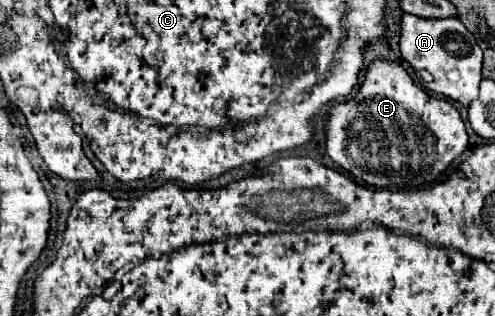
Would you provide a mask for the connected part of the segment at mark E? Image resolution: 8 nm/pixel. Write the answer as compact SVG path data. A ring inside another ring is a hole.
M376 59L364 77L356 95L332 109L326 123L326 151L330 159L348 171L356 181L376 189L416 191L432 187L444 171L466 151L468 135L460 113L446 99L436 99L424 89L416 87L412 77L396 63Z

